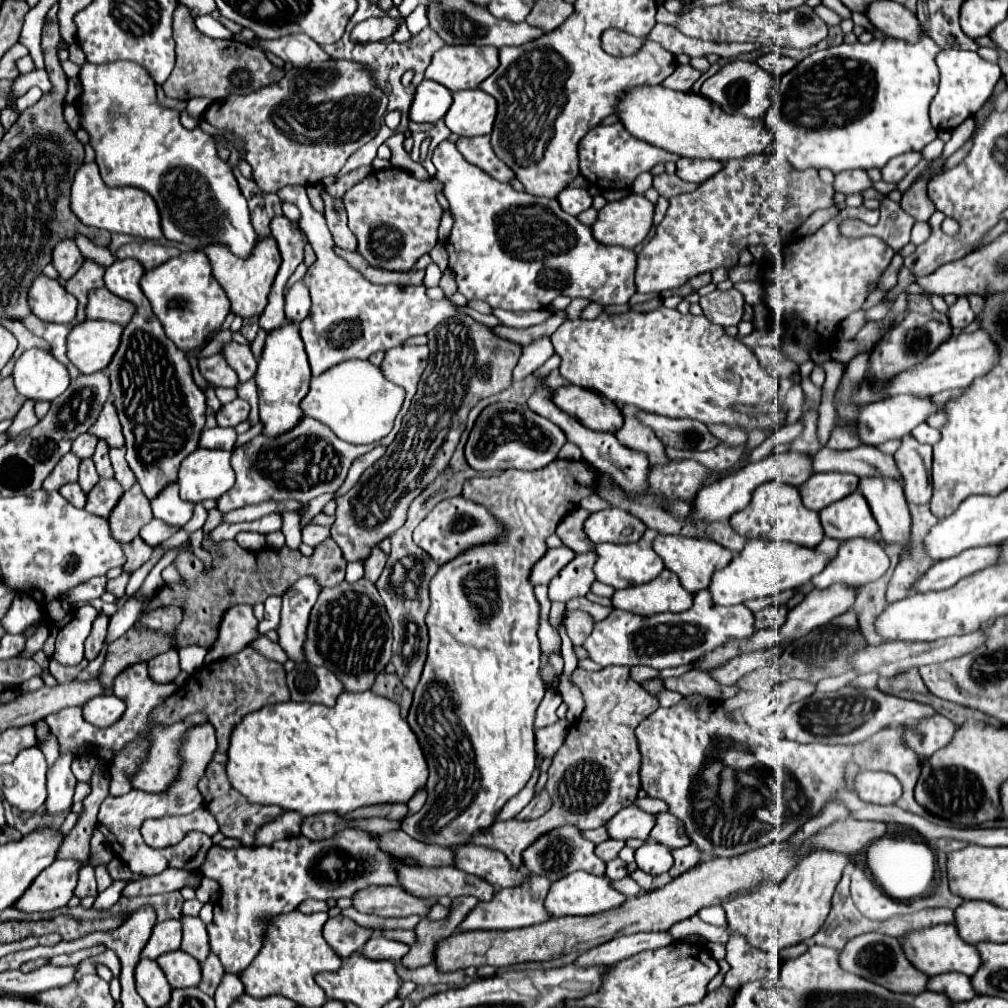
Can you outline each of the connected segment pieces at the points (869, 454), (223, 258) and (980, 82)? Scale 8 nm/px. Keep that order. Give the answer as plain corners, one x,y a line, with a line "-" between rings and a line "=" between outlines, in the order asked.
858,446
852,450
830,450
822,448
812,456
814,472
852,472
860,478
864,474
888,474
890,478
898,478
896,464
892,456
880,454
874,446
=
260,236
258,242
254,244
252,252
248,254
248,258
240,258
240,256
232,254
228,250
228,246
224,246
224,244
202,244
200,250
208,256
212,274
224,288
224,292
232,304
232,312
236,312
242,318
262,314
262,310
268,302
268,294
270,294
274,276
280,268
280,252
278,252
276,240
272,236
=
942,50
936,56
936,66
940,70
940,88
930,104
930,120
936,130
954,130
984,106
986,96
998,84
1000,66
964,50

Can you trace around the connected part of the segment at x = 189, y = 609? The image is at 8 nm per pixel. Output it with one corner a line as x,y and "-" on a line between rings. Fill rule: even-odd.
326,538
314,548
312,556
302,556
298,550
288,550
286,546
282,550
272,550
272,548
262,548
260,552
250,552
244,550
232,542
220,542
224,550
228,550
228,562
216,562
212,560
212,570
204,574
204,564
194,556
194,554
178,554
178,558
172,562
180,576
186,580
184,586
172,584
172,586
162,586
152,600
148,610
160,608
160,606
180,606
184,610
184,622
180,630
176,632
176,644
178,648
188,646
188,644
198,644
210,648
212,642
216,640
218,634
218,622
230,606
236,604
256,604
264,602
264,598
272,594
284,594
288,586
292,586
298,578
302,576
316,576
320,586
336,586
336,582
342,580
342,572
346,566
346,560
342,556
342,550
332,538

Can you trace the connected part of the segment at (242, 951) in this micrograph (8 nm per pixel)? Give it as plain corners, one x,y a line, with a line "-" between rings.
344,828
330,840
322,842
310,842
306,836
294,836
294,838
284,838
274,842
274,846
254,846
254,848
210,848
208,858
202,866
202,874
218,880
222,884
222,896
214,904
214,920
208,924
208,938
210,938
210,952
216,954
226,972
242,972
244,966
248,966
256,954
260,952
264,938
268,934
270,920
280,914
288,914
296,910
296,906
306,900
328,900
328,898
342,898
342,896
352,896
356,890
362,890
368,884
398,884
396,874
390,866
392,856
384,854
378,850
374,838
370,832
362,830
352,830

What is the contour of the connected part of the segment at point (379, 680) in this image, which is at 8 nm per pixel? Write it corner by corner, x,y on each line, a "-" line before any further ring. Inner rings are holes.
380,672
372,684
372,692
378,694
378,696
384,696
396,704
400,704
402,708
402,716
406,718
408,710
410,710
410,704
412,704
412,692
408,692
396,674
386,674
386,672

